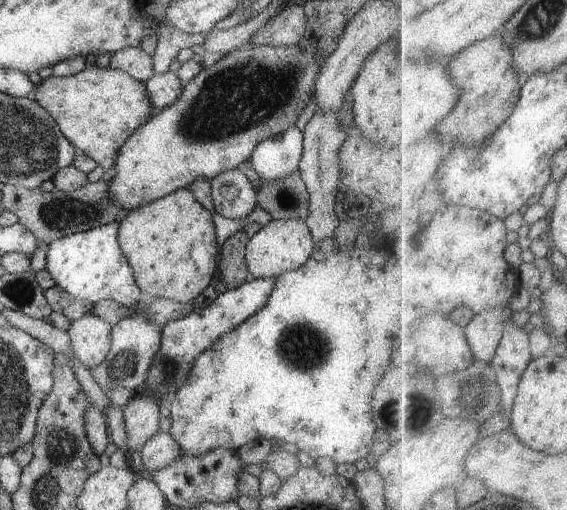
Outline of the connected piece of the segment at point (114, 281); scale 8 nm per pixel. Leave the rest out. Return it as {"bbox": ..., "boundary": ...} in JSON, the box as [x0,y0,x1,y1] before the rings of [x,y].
{"bbox":[46,223,140,308],"boundary":[[[119,223],[66,235],[48,243],[46,270],[55,284],[78,300],[95,305],[101,300],[112,300],[127,308],[140,302],[140,292],[135,283],[131,266],[119,247]]]}

